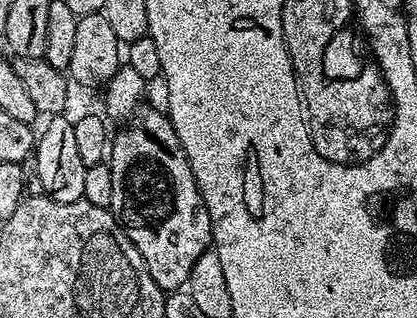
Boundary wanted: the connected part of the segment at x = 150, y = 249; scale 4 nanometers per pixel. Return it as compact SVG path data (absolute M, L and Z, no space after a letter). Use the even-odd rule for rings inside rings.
M138 106L131 122L114 134L107 152L112 196L109 210L139 249L155 285L168 293L184 288L191 269L213 242L211 217L199 193L187 153L164 110Z

